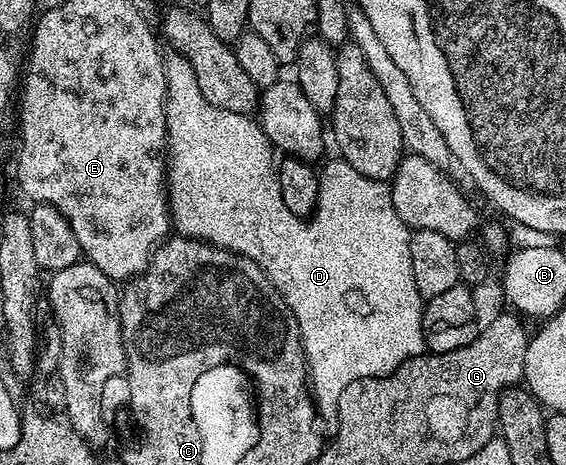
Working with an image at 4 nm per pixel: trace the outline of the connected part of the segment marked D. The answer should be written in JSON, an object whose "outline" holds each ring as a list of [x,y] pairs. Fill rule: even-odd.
{"outline":[[[171,52],[163,59],[165,68],[165,84],[167,85],[167,103],[165,104],[165,120],[167,121],[167,149],[165,151],[165,186],[169,191],[169,202],[173,207],[173,218],[184,235],[197,238],[201,242],[210,242],[223,250],[231,250],[235,254],[253,260],[267,274],[271,283],[279,289],[279,295],[286,302],[288,311],[299,325],[299,335],[303,341],[303,355],[307,358],[307,377],[311,387],[311,397],[315,399],[315,408],[319,411],[324,423],[336,421],[335,413],[341,400],[341,392],[353,384],[353,380],[362,378],[380,378],[383,374],[391,374],[406,358],[417,358],[424,353],[423,341],[423,307],[425,299],[417,292],[417,284],[413,284],[413,264],[409,260],[409,240],[412,231],[397,216],[397,208],[393,208],[391,187],[387,182],[378,182],[369,176],[361,176],[357,168],[353,168],[342,157],[335,156],[332,162],[324,161],[319,176],[319,203],[310,220],[298,218],[289,208],[285,208],[285,200],[281,200],[281,184],[277,173],[276,159],[271,159],[273,147],[265,136],[263,127],[254,117],[237,112],[229,112],[225,108],[217,108],[217,104],[209,104],[205,96],[201,96],[201,88],[197,88],[197,76],[193,76],[193,68],[183,55]]]}

